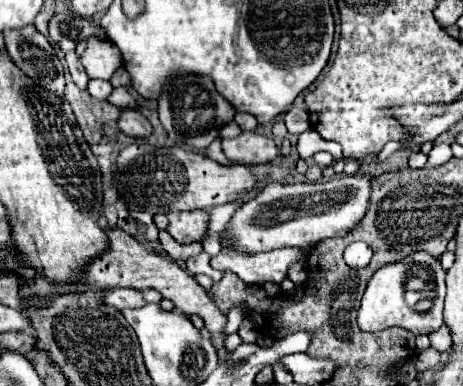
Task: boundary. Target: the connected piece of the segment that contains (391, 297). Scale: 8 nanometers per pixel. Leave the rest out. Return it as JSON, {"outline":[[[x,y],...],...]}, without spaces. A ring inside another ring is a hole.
{"outline":[[[423,253],[423,259],[417,257],[427,269],[431,269],[431,273],[435,275],[435,285],[437,285],[437,297],[435,297],[435,305],[427,311],[427,313],[415,313],[411,307],[407,307],[403,293],[405,293],[405,261],[401,263],[393,263],[393,265],[385,265],[379,271],[375,271],[375,275],[371,277],[371,281],[367,283],[367,289],[363,293],[361,299],[361,307],[359,307],[359,315],[357,315],[357,323],[361,327],[361,331],[381,331],[381,329],[389,329],[389,327],[401,327],[411,331],[413,335],[429,335],[433,331],[437,331],[443,325],[443,299],[445,299],[445,271],[439,265],[439,259],[433,259],[429,255]]]}

